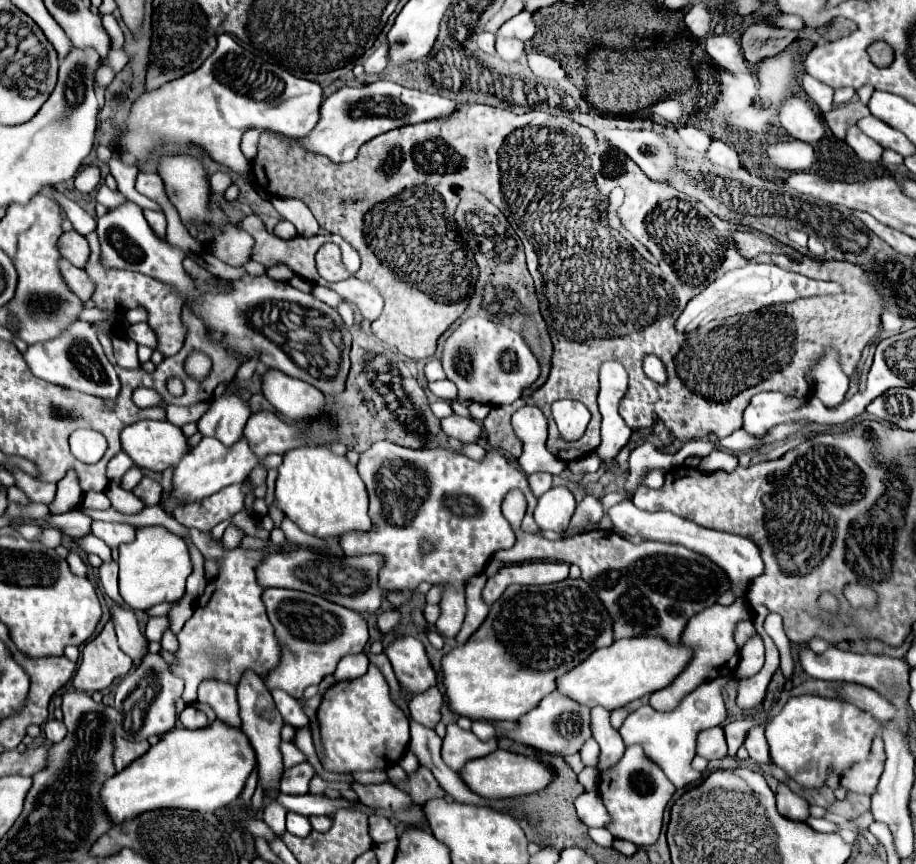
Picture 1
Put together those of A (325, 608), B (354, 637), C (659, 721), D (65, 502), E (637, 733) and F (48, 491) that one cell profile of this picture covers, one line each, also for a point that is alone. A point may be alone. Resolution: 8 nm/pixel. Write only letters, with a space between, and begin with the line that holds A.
A B
C E
D
F

